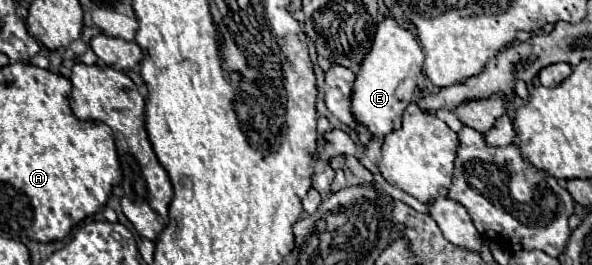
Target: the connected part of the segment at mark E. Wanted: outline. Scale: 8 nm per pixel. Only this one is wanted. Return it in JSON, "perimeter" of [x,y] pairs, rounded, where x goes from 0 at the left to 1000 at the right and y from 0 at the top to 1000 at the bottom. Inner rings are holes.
{"perimeter":[[[647,72],[637,94],[627,185],[603,268],[593,351],[593,426],[600,457],[623,494],[623,532],[644,532],[657,502],[677,487],[677,434],[694,389],[711,245],[715,192],[708,155],[691,117],[677,109],[664,72]]]}

